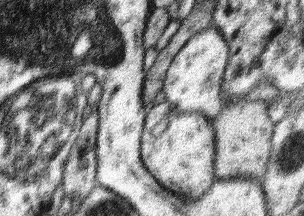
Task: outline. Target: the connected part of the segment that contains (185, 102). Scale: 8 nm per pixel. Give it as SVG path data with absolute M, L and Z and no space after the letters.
M212 22L204 31L192 36L171 61L161 89L165 93L165 101L172 105L172 110L181 114L200 111L208 120L214 120L226 105L220 94L228 56L226 40Z

